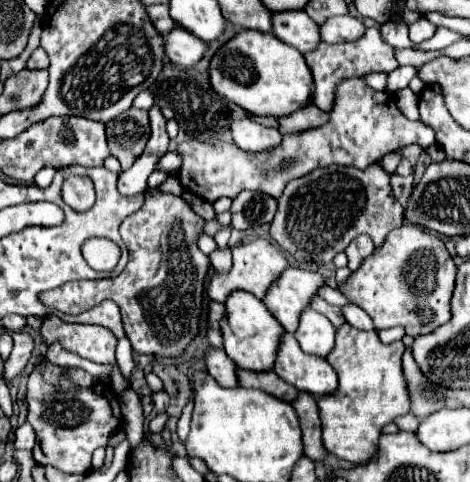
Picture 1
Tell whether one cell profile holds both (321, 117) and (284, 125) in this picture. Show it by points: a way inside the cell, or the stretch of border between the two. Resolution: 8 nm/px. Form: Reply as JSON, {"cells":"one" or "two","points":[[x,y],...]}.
{"cells":"one","points":[[302,119]]}

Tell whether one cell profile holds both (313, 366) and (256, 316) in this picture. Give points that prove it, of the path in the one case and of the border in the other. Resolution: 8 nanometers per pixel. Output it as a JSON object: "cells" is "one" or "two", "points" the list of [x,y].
{"cells":"two","points":[[273,369],[276,353],[279,347],[280,337],[283,335],[284,331]]}

